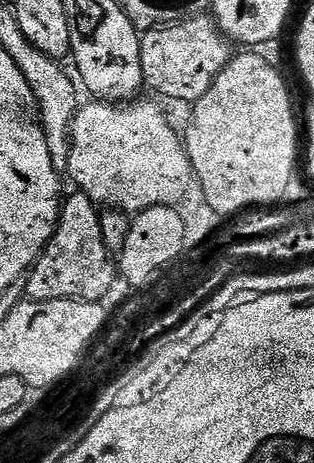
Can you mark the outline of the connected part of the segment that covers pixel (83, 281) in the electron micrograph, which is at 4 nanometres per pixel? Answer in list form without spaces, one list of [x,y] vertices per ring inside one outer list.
[[[74,193],[71,199],[69,196],[63,202],[58,228],[25,280],[27,300],[35,303],[51,303],[61,299],[71,299],[77,303],[105,300],[116,278],[116,263],[104,247],[101,219],[98,204],[84,194]]]

